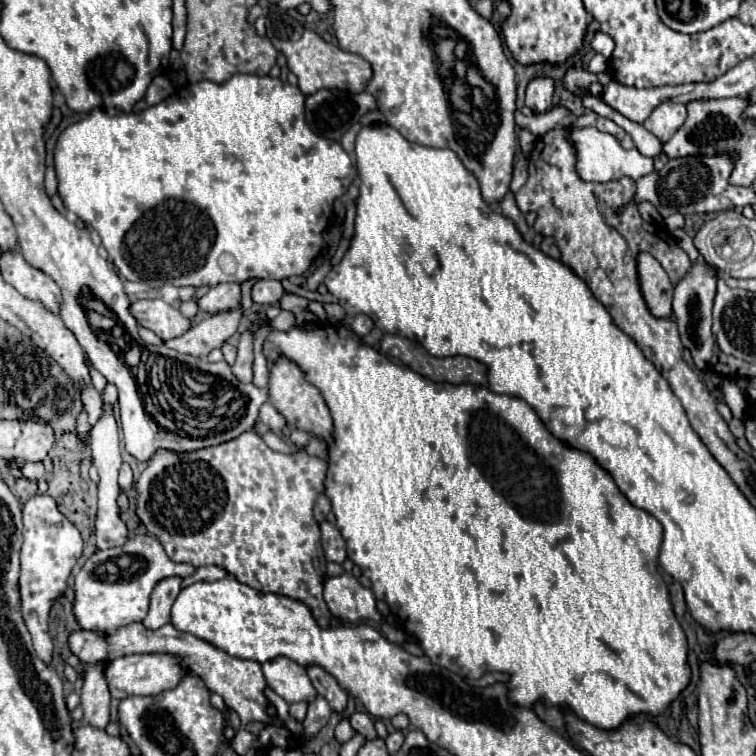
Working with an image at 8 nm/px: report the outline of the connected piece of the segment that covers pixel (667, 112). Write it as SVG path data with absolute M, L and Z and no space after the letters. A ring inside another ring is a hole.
M661 103L647 119L645 119L645 129L651 131L655 137L659 137L663 143L673 137L673 133L685 123L687 117L687 107L681 103Z

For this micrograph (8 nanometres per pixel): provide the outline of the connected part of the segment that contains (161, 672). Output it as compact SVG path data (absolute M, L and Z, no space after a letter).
M145 653L145 655L125 655L119 659L109 661L105 677L109 681L111 695L115 699L127 699L131 695L159 695L163 691L169 691L183 679L183 675L189 675L187 667L175 659L175 655L159 655L159 653Z

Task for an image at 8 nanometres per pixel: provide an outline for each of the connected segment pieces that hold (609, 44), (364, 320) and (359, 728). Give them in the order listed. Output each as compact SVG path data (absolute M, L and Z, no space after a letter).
M597 31L597 35L593 37L591 45L593 45L593 49L595 49L597 53L601 53L601 55L605 55L605 57L609 57L611 51L615 49L615 41L613 41L607 33L603 33L603 31Z
M357 315L357 317L351 321L351 329L353 329L357 335L367 335L367 333L373 329L373 321L371 321L367 315Z
M363 711L353 713L349 721L351 721L351 727L353 727L357 733L361 733L361 735L365 737L365 741L371 741L371 739L377 737L377 731L375 731L373 719L371 719L367 713L363 713Z

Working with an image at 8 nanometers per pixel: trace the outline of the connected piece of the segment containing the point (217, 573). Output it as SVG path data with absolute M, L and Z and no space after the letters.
M209 565L209 567L199 567L191 577L185 577L183 579L183 587L189 587L191 583L197 583L197 581L219 581L223 579L227 573L217 567L217 565Z

